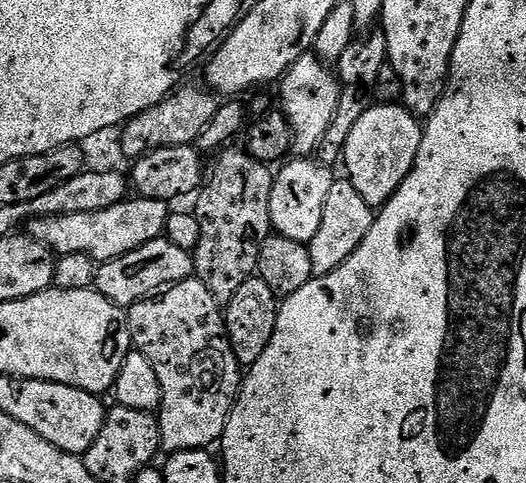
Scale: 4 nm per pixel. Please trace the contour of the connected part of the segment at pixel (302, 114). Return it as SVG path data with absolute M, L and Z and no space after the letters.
M310 51L303 54L281 78L279 82L281 88L281 102L279 108L284 113L289 126L293 132L293 148L292 152L298 158L309 159L320 150L321 140L327 131L327 127L331 127L331 119L335 119L335 107L339 107L339 91L341 84L337 82L336 72L318 54Z

